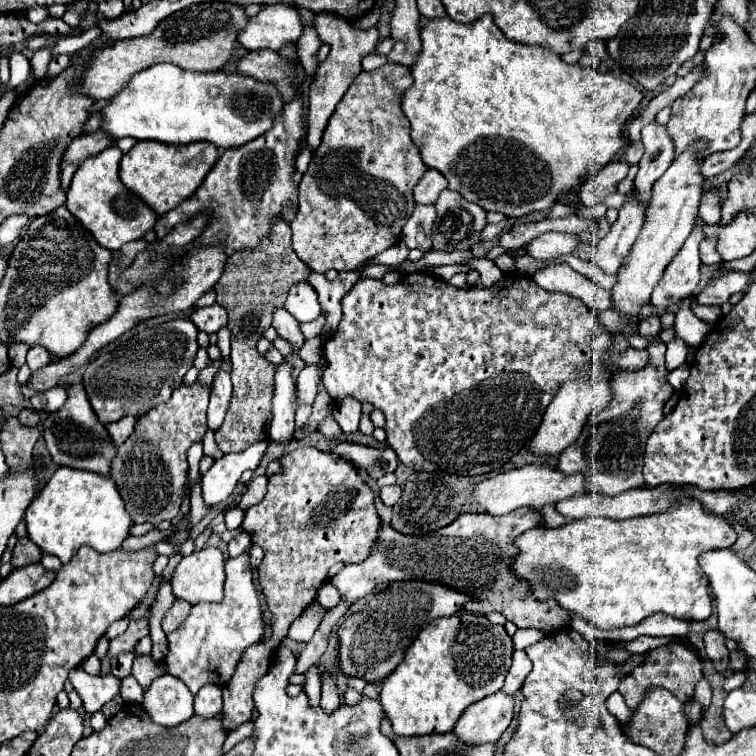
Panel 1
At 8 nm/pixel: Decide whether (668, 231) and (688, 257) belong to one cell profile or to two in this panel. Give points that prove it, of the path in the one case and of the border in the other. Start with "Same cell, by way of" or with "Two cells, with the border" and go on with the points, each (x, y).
Two cells, with the border (650, 302), (654, 287), (660, 282), (670, 261), (684, 246), (688, 235), (690, 235), (691, 230), (694, 228), (695, 218), (699, 214)

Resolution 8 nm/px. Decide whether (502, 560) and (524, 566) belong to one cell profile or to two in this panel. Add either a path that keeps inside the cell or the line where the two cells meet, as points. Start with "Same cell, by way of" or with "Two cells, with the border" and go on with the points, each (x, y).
Two cells, with the border (519, 536), (515, 540), (515, 544), (519, 549), (519, 557), (516, 557), (516, 560), (513, 562), (513, 570), (530, 584), (531, 593)

